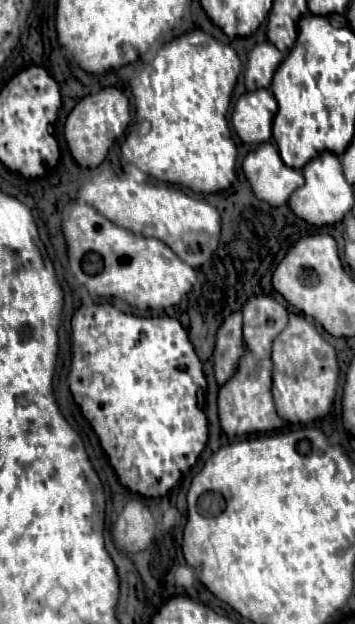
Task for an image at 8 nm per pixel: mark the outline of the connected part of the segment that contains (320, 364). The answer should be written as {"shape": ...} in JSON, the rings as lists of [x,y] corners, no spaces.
{"shape":[[[292,314],[288,326],[276,336],[272,344],[272,396],[278,414],[290,424],[306,424],[324,418],[334,402],[338,386],[338,360],[334,348],[318,334],[312,322]]]}

